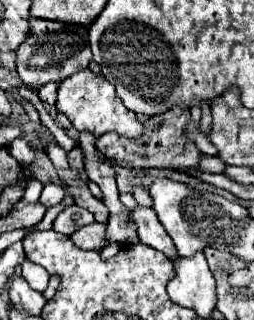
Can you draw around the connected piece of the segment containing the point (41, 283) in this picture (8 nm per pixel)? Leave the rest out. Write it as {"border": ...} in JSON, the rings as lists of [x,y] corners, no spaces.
{"border":[[[25,261],[21,267],[23,267],[23,277],[29,283],[29,287],[35,289],[35,291],[39,291],[39,293],[45,293],[47,285],[49,285],[47,271],[43,267],[31,263],[31,261]]]}

